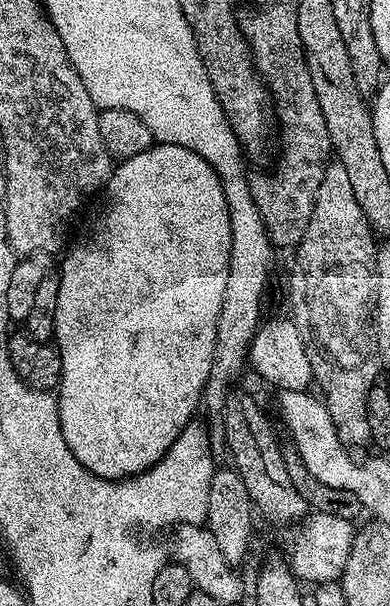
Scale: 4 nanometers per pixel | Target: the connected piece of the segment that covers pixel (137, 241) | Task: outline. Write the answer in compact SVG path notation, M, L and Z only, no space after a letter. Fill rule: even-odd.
M166 142L154 144L143 152L139 152L139 156L131 156L118 161L114 165L113 173L109 175L108 190L109 207L105 210L105 223L102 224L101 231L90 242L85 242L82 246L75 247L62 262L61 259L59 262L59 301L55 303L55 345L61 352L61 384L56 391L55 397L57 407L59 408L59 420L63 428L63 440L67 440L67 448L71 448L75 460L79 460L79 464L83 464L86 470L91 471L92 474L97 474L101 478L120 480L122 478L133 478L136 474L142 474L145 470L150 470L169 451L171 444L175 444L177 437L185 431L187 423L194 421L196 414L193 413L196 412L197 406L199 410L199 407L202 405L202 394L208 383L208 377L211 376L212 360L216 356L217 321L223 308L223 296L227 287L228 258L231 252L232 234L231 217L228 216L227 196L223 192L223 184L219 180L215 168L211 168L211 164L207 164L207 160L203 160L203 156L199 156L187 148L179 148L179 144L167 144Z

